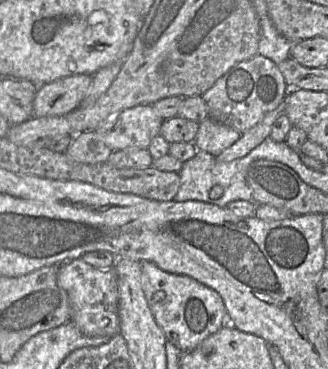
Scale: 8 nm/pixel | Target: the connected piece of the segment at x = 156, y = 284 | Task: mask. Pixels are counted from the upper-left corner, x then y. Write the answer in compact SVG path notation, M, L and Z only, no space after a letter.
M141 261L141 286L148 307L166 339L181 353L196 348L204 339L229 323L224 323L226 308L213 289L183 274L163 271L153 262Z

